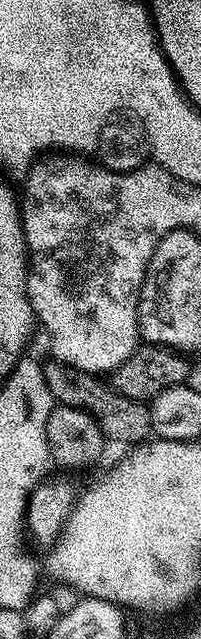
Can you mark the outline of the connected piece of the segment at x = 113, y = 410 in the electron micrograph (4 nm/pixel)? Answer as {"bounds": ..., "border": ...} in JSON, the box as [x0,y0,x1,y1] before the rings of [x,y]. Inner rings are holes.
{"bounds":[43,361,151,444],"border":[[[48,361],[43,367],[45,384],[49,384],[49,392],[60,406],[77,408],[85,411],[101,428],[104,439],[111,442],[131,442],[143,444],[151,434],[151,411],[144,403],[129,400],[129,396],[121,396],[102,377],[87,374],[76,366],[67,366],[64,362]]]}

